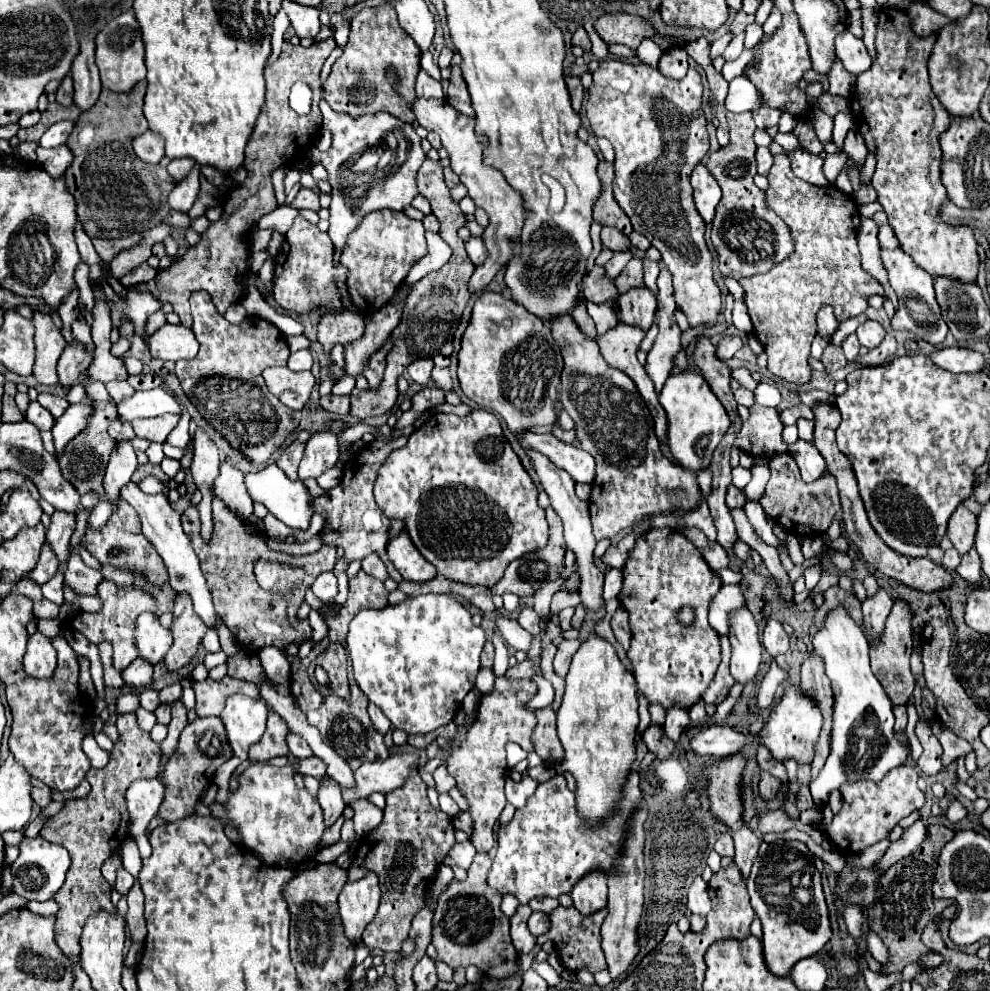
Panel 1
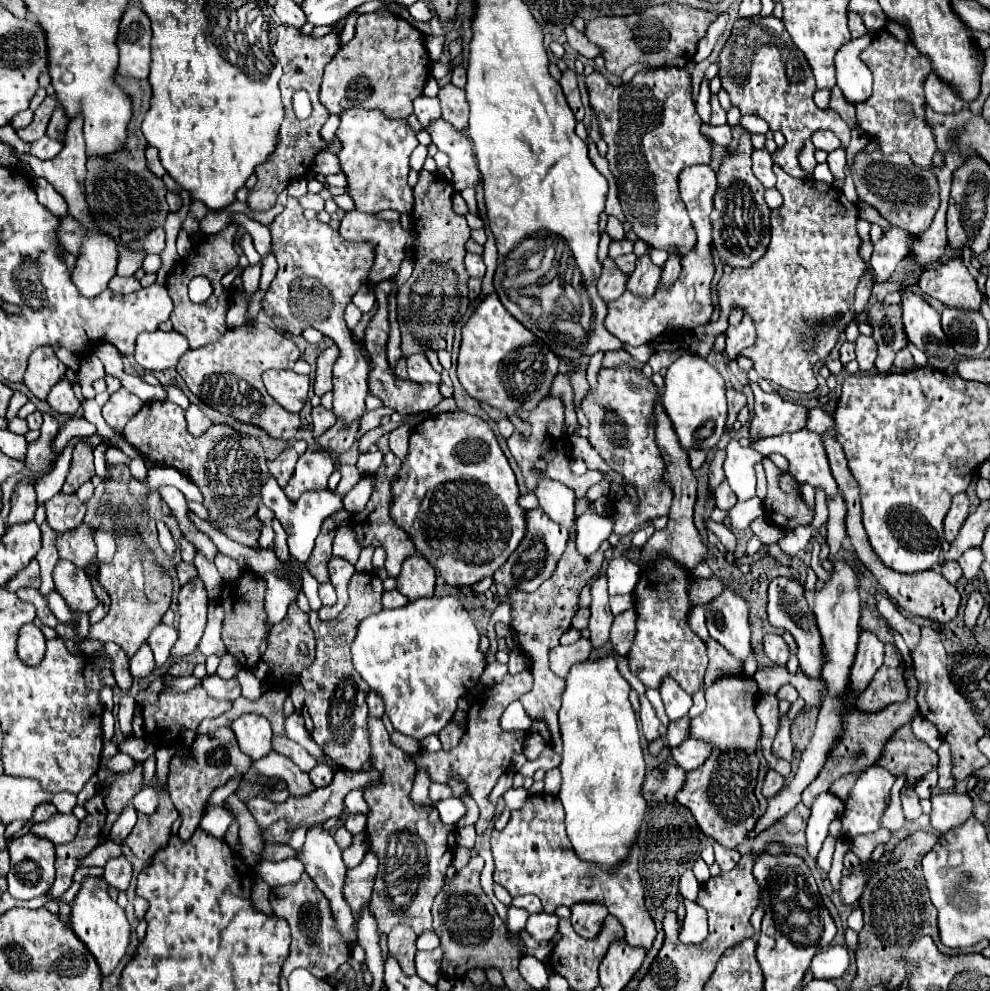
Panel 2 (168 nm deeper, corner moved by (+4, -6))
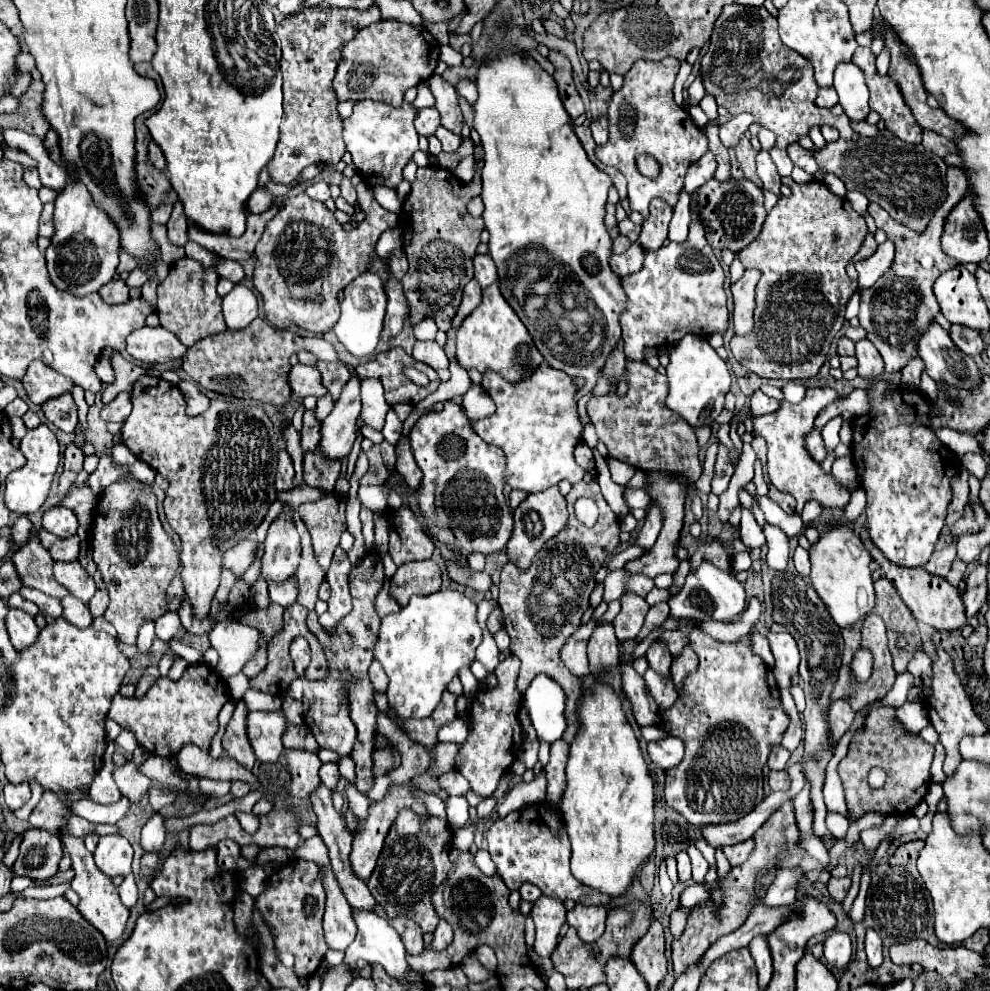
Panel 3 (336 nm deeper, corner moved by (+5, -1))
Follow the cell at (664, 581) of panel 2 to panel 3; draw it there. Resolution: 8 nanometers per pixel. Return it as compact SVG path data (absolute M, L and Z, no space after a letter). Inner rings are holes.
M663 631L659 635L659 639L661 639L661 643L665 643L669 647L669 653L673 657L679 657L681 651L689 645L689 637L683 631Z

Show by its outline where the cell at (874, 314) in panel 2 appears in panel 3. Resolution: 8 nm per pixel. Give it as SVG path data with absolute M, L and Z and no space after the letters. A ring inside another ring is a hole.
M947 167L947 199L941 209L935 211L929 227L919 233L901 223L897 223L883 207L877 203L869 203L869 215L875 219L877 229L887 233L887 239L895 243L895 259L891 269L869 289L861 291L861 327L867 331L867 339L875 343L877 351L885 361L885 371L895 373L905 367L905 363L917 355L917 341L925 327L935 319L939 311L939 303L933 295L933 281L947 269L955 267L957 261L947 257L941 251L941 233L943 223L949 211L959 203L967 189L967 175L961 167Z

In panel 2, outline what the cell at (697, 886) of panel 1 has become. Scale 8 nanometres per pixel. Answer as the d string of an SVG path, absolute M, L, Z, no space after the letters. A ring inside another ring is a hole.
M686 870L682 876L680 876L680 884L678 884L678 888L680 888L680 894L684 896L684 898L688 898L688 900L696 900L696 896L698 896L698 880L696 880L696 876L694 876L694 872L692 870Z

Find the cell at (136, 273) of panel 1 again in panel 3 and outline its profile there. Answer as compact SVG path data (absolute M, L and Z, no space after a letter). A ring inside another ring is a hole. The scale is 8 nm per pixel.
M115 277L113 281L109 281L105 287L101 287L101 297L105 299L105 303L125 303L129 301L129 287L123 279Z

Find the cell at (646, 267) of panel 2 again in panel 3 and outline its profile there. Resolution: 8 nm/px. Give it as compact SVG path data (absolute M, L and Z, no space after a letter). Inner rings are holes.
M653 199L649 209L651 209L651 215L649 219L643 221L643 229L637 239L637 243L645 247L645 253L657 251L663 245L663 241L667 239L667 227L673 215L673 209L663 199Z

